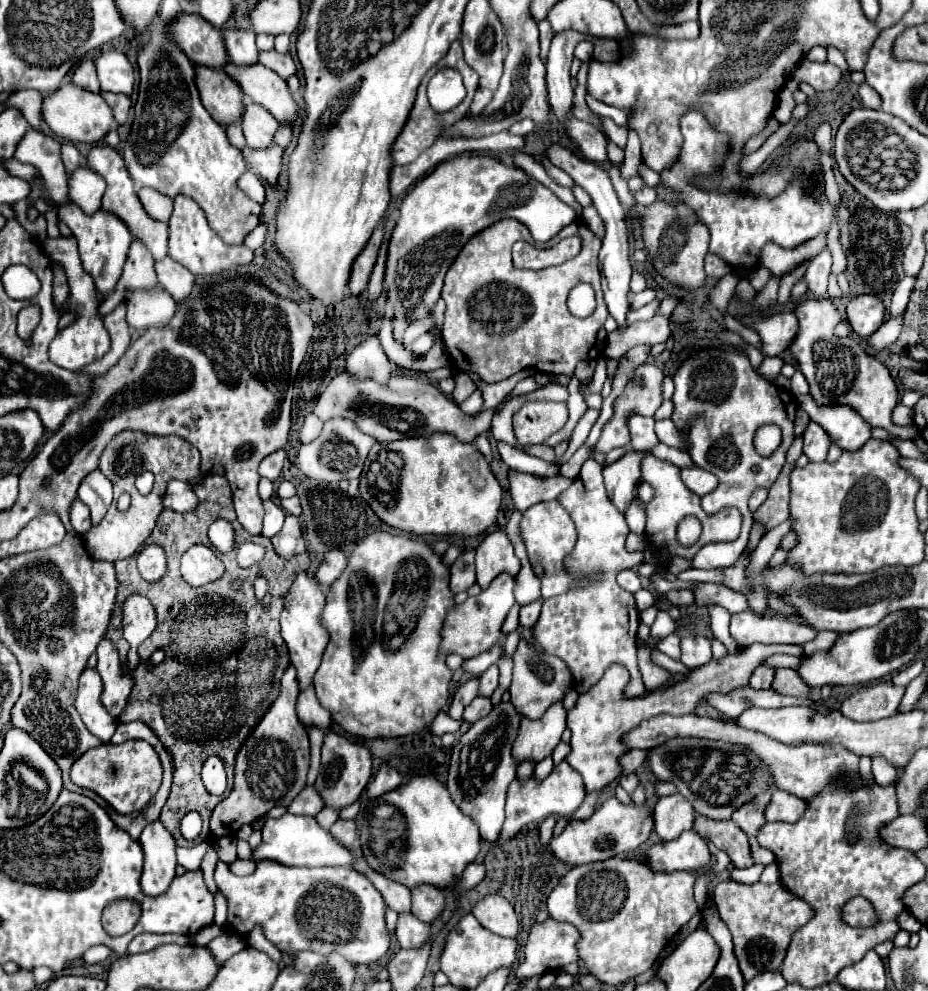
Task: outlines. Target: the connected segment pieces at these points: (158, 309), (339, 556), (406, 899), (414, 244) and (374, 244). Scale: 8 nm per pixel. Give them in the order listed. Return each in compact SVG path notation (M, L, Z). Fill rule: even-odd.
M161 286L149 290L125 292L127 322L135 330L147 330L151 326L165 326L175 314L175 300Z
M329 550L317 568L317 580L323 586L331 586L347 566L347 558L341 550Z
M359 858L355 862L355 870L363 872L379 888L379 892L383 894L383 898L391 910L395 910L397 914L411 912L411 890L407 890L405 886L401 886L397 882L389 882L389 878L373 872L363 858Z
M457 156L441 162L423 180L419 180L407 192L407 196L399 206L399 220L389 242L389 258L387 258L389 272L385 276L385 284L389 292L389 304L393 306L393 316L395 318L405 316L407 320L417 320L427 316L441 296L443 278L449 266L453 264L461 248L467 244L467 240L505 218L513 218L525 224L537 242L549 242L565 226L569 226L577 218L577 214L571 206L561 202L549 188L531 178L523 168L513 164L507 166L493 156Z
M383 224L377 226L377 230L369 238L367 246L361 250L359 258L355 258L355 262L351 266L351 280L347 282L351 294L357 296L357 294L361 294L367 288L367 280L369 280L369 274L371 274L373 264L377 260L377 252L379 252L381 240L383 240Z

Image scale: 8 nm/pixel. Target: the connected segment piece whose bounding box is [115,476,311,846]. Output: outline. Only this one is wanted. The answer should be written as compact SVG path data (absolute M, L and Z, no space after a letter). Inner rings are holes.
M207 476L201 486L195 486L195 494L199 494L199 508L195 512L177 514L165 510L149 536L149 542L163 546L167 552L169 568L163 580L155 584L143 580L133 556L115 562L119 598L123 598L123 594L141 594L149 598L157 610L157 630L139 646L141 662L135 668L137 682L119 720L139 720L147 724L173 756L173 788L159 820L173 834L179 846L193 846L207 840L209 812L213 810L213 802L217 804L221 800L201 794L205 792L201 782L193 782L191 788L191 770L201 770L203 760L211 754L211 750L215 750L221 758L227 746L231 746L231 750L239 750L239 746L247 740L247 734L255 728L255 722L259 722L271 702L279 696L281 676L289 666L289 652L279 630L279 614L295 574L307 570L311 562L307 552L285 560L275 554L273 546L265 546L265 558L251 568L239 568L235 552L217 554L225 564L225 574L213 584L205 584L201 588L189 586L179 572L181 554L193 544L207 544L207 528L217 518L237 522L227 478ZM259 576L267 578L265 600L257 600L253 592L253 580ZM233 578L243 578L243 586L237 592L231 588ZM159 648L167 654L165 662L147 672L145 660ZM191 810L203 814L203 832L197 840L187 842L179 832L179 824Z

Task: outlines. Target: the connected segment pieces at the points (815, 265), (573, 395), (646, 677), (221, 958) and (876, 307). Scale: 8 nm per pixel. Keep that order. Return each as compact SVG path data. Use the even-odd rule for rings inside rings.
M825 246L819 256L813 258L807 274L803 276L809 282L809 292L817 298L827 298L827 276L831 272L831 252Z
M571 376L567 388L569 388L569 400L567 400L569 419L560 432L555 433L543 442L544 445L552 448L561 441L571 438L573 430L575 430L575 426L577 426L577 422L579 422L581 416L583 416L583 412L585 412L585 408L587 408L587 406L585 406L585 400L583 400L583 396L581 396L581 392L579 392L579 380L577 380L575 376Z
M639 640L637 658L639 658L639 670L641 670L641 676L643 676L643 682L645 682L647 690L655 690L655 688L663 686L669 680L671 672L667 672L665 668L653 664L651 652L649 652L649 648L647 648L647 644L643 640Z
M225 932L225 934L221 934L219 938L215 938L213 942L209 942L207 946L211 946L209 950L211 950L213 954L217 954L215 958L217 958L219 966L221 966L221 964L227 962L233 954L237 954L239 950L243 950L243 948L247 946L247 942L245 942L245 936L241 936L241 934Z
M873 294L855 296L847 304L847 320L859 336L871 336L885 322L885 306Z

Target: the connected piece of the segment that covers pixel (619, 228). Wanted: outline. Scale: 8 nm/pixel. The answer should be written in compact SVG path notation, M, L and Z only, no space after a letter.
M551 144L547 148L547 160L565 170L575 184L579 184L581 188L587 190L587 194L593 200L593 206L597 208L597 212L601 214L601 218L605 220L607 226L607 234L603 238L603 246L601 246L601 254L599 254L599 270L601 270L601 286L603 286L603 294L605 294L605 302L609 308L609 314L615 318L617 322L617 330L623 332L627 328L627 312L631 308L631 292L629 292L629 278L631 278L631 262L629 262L629 228L627 228L627 210L623 208L623 204L617 198L617 192L611 184L611 178L607 174L607 170L597 164L597 162L589 162L581 156L577 156L571 148L563 146L563 144Z

